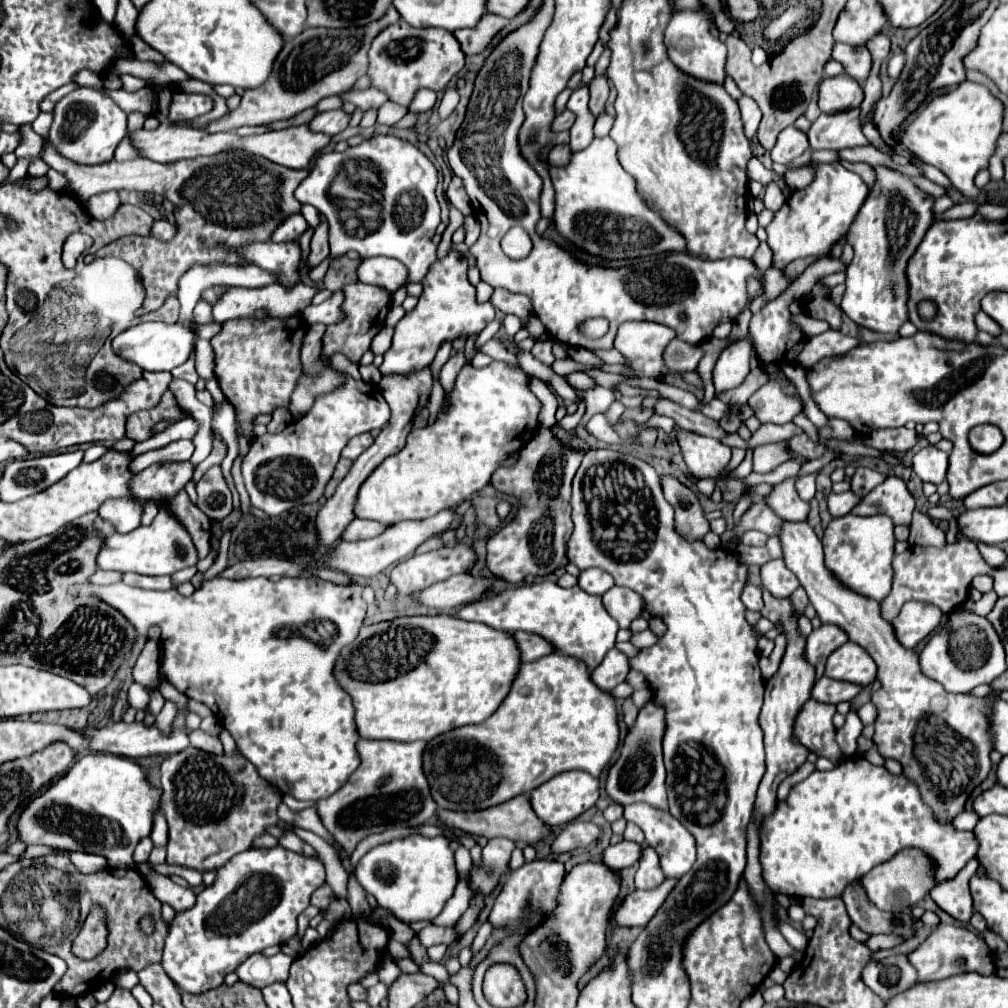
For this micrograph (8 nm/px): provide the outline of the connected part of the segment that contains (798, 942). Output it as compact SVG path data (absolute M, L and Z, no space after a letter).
M779 918L779 930L781 930L781 934L785 936L785 940L787 940L795 950L799 950L799 952L805 950L805 946L807 946L807 938L805 938L803 932L795 930L789 922L785 922L785 920L781 920L781 918Z

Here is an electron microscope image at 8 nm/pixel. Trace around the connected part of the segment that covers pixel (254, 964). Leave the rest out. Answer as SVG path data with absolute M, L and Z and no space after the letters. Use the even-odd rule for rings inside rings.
M263 954L249 956L235 972L239 974L239 980L255 986L255 988L265 988L267 984L273 982L285 982L289 976L289 966L293 958L287 954L275 954L271 958Z

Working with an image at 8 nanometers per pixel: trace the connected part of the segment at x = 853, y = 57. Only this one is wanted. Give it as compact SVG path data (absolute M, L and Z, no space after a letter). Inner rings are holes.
M835 44L831 58L843 64L847 76L857 80L859 84L867 80L871 70L871 54L867 46L849 46L849 44Z

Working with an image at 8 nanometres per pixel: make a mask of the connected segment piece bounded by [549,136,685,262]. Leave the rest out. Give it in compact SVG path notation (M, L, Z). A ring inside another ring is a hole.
M609 136L593 138L587 148L571 152L569 164L551 166L549 176L555 188L555 230L575 248L605 262L685 250L683 236L671 230L637 194L635 180L621 168Z

